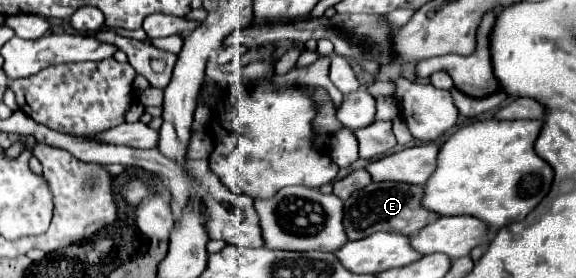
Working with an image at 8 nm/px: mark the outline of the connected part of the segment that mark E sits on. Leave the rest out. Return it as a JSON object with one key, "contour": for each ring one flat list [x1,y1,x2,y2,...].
{"contour":[[393,181,371,183,365,189,355,191,345,201,345,217,343,217,343,225,345,225,349,241,365,239,377,231,395,231,401,235,417,235,421,231,421,227,439,219,439,215,435,215,433,211,427,211,421,205,421,197,423,197,421,185,393,183]]}

